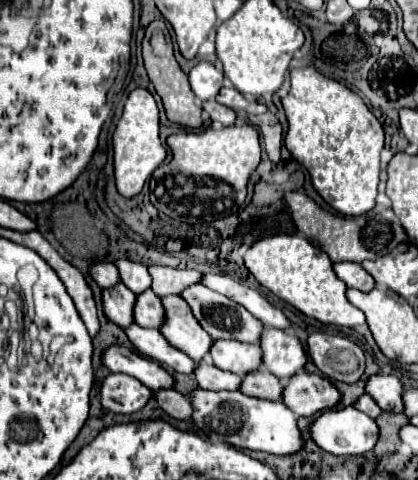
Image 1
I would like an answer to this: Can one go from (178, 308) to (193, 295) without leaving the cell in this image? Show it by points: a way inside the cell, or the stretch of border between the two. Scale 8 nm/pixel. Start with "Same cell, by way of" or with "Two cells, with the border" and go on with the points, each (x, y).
Two cells, with the border (179, 295), (189, 304), (189, 308), (196, 321), (214, 339)

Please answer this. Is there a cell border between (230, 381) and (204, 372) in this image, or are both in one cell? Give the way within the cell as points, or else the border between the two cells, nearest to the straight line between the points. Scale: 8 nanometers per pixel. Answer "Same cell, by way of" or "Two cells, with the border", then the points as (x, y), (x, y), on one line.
Same cell, by way of (217, 381)

